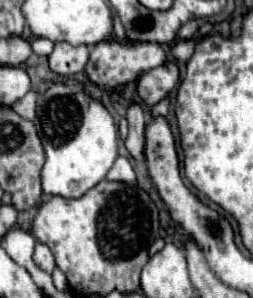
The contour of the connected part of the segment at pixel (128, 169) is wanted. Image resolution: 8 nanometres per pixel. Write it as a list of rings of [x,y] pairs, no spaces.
[[[118,157],[114,161],[114,165],[110,167],[110,171],[106,173],[106,179],[134,185],[136,183],[136,175],[134,175],[134,169],[132,169],[132,163],[126,157]]]

